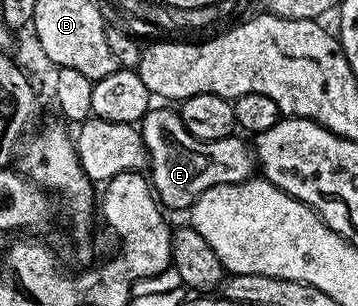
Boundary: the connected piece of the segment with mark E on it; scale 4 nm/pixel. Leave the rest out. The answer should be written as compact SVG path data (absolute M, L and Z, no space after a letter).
M152 107L142 117L140 122L142 142L148 158L148 180L161 204L167 210L189 210L195 199L208 187L224 183L241 183L251 180L256 169L256 159L251 148L241 141L241 136L235 135L201 141L196 139L184 127L181 116L170 109Z

